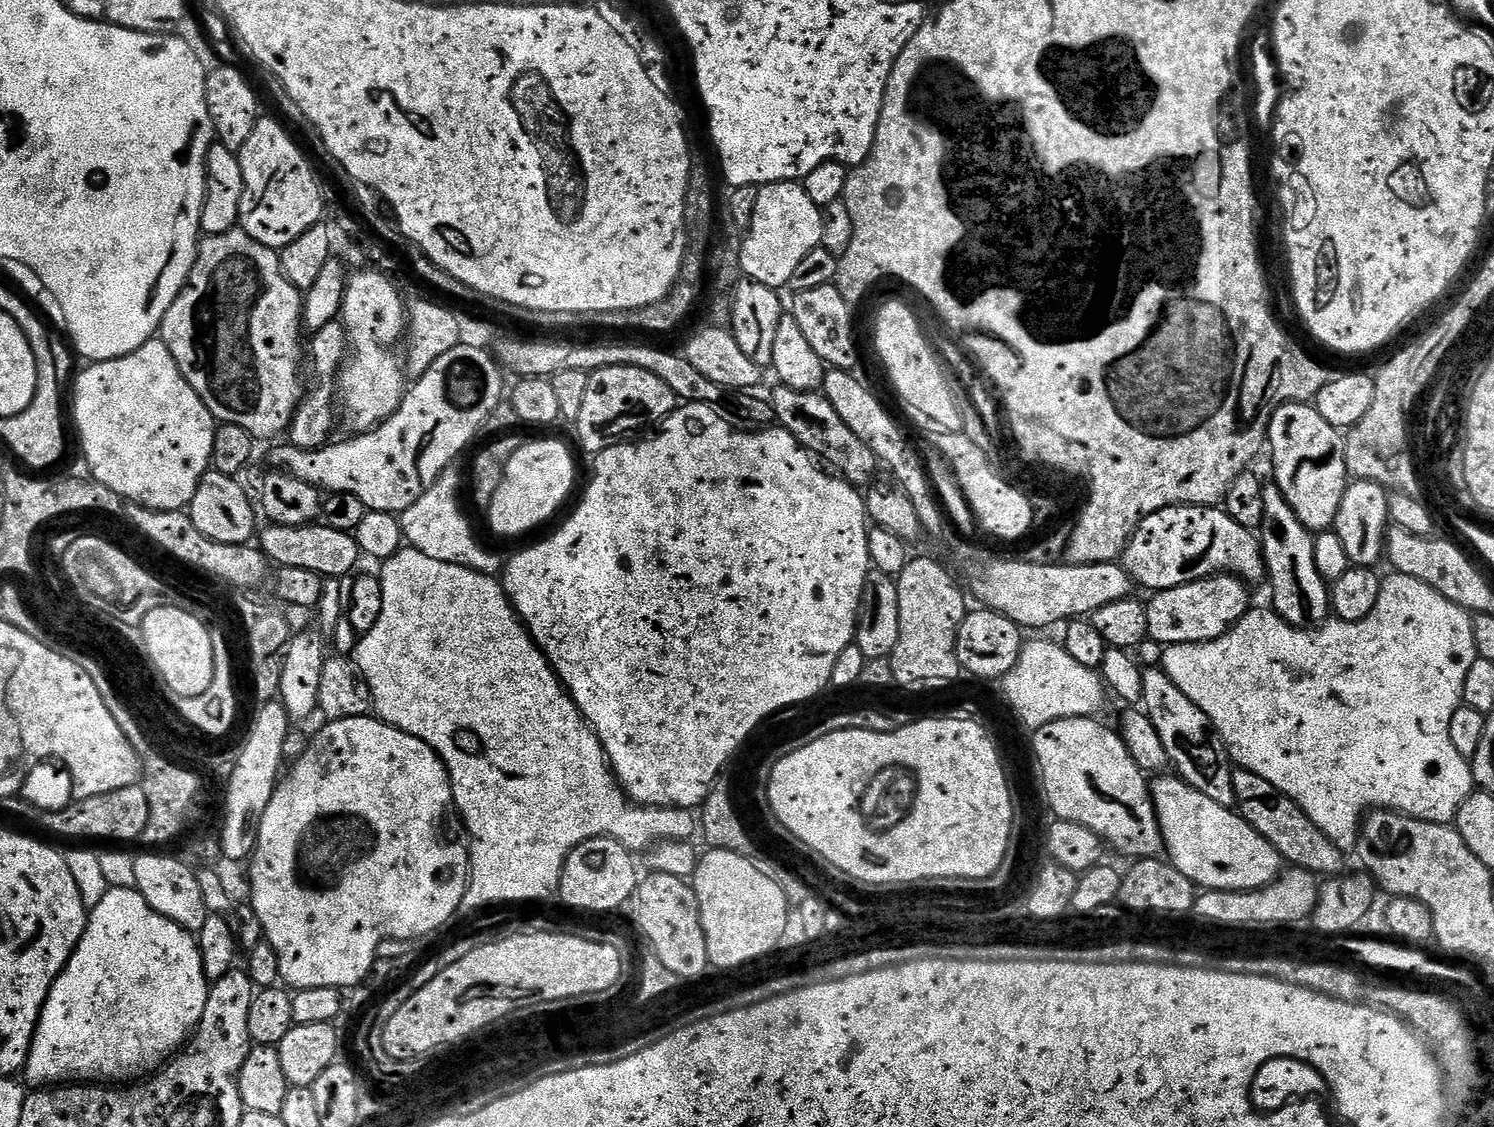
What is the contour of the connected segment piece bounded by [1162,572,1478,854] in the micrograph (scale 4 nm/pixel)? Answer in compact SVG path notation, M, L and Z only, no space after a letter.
M1401 572L1388 574L1381 579L1378 602L1362 622L1346 622L1335 618L1311 628L1296 628L1287 624L1274 610L1263 612L1253 607L1228 632L1212 641L1198 644L1170 644L1164 649L1162 667L1164 673L1172 679L1174 686L1214 722L1216 733L1223 738L1228 747L1228 755L1236 768L1244 768L1259 778L1273 784L1282 795L1286 795L1305 812L1318 830L1345 854L1356 847L1360 825L1365 815L1373 810L1395 810L1415 820L1425 820L1431 824L1451 825L1455 821L1462 802L1466 802L1474 791L1472 765L1469 757L1458 754L1454 742L1450 742L1450 718L1454 710L1462 706L1462 682L1466 682L1466 673L1478 659L1474 646L1472 616L1465 608L1459 608L1454 602L1442 598L1438 590L1418 582Z

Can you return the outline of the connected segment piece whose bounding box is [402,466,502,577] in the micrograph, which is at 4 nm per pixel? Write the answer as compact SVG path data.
M450 466L437 478L434 486L430 486L430 490L426 490L426 494L422 494L418 502L414 502L414 506L402 513L404 539L411 547L429 558L438 558L438 562L450 562L487 576L499 577L502 572L502 560L494 553L487 552L476 541L476 536L472 533L467 518L460 513L460 504L456 501L456 491L459 488L460 472L456 466Z

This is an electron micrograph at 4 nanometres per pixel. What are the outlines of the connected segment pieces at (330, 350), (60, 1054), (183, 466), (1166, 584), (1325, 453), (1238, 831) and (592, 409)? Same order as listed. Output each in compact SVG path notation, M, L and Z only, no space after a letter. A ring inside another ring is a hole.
M339 319L332 320L326 326L322 326L322 330L311 333L310 339L306 344L306 360L312 363L312 384L310 380L310 387L305 391L304 397L300 399L300 404L296 408L296 413L292 416L292 422L288 425L286 433L287 439L295 448L323 448L325 444L329 443L332 432L332 427L337 427L338 424L338 404L334 399L336 391L336 374L344 364L344 358L348 355L348 335L344 330L343 323Z
M109 888L108 893L102 898L102 902L98 902L98 906L94 906L89 911L86 930L78 942L74 954L68 959L68 965L58 974L58 978L42 1006L40 1021L36 1024L36 1033L28 1051L28 1060L22 1069L23 1083L36 1090L43 1089L45 1086L68 1086L73 1082L83 1082L88 1086L120 1086L125 1082L136 1082L141 1078L153 1075L183 1049L186 1041L200 1025L202 1010L206 1010L209 987L210 981L202 966L200 945L193 933L170 922L170 918L158 914L158 910L154 910L150 906L150 902L146 902L146 898L142 898L142 894L135 888Z
M159 338L147 340L142 347L134 350L125 356L119 356L113 360L101 360L87 365L88 369L76 380L76 397L70 400L70 412L76 415L76 428L80 431L80 444L84 447L83 459L88 468L102 482L102 486L110 486L114 494L118 494L129 505L142 508L151 508L153 512L179 512L187 509L188 503L194 498L194 490L198 490L198 482L209 471L212 462L212 451L214 450L214 434L218 423L210 414L206 402L198 398L194 386L186 382L182 370L178 370L178 362L174 362L174 354L164 345L164 341Z
M1177 504L1175 508L1163 508L1147 516L1129 538L1124 548L1122 566L1128 571L1133 585L1140 587L1141 584L1149 588L1152 594L1221 574L1231 574L1245 582L1263 581L1266 576L1264 548L1260 545L1259 535L1253 529L1238 526L1238 522L1234 522L1234 518L1230 518L1223 507L1195 504Z
M1311 403L1306 404L1282 404L1272 414L1272 421L1268 423L1266 437L1267 447L1272 447L1272 472L1276 475L1275 487L1282 490L1286 502L1294 510L1298 522L1306 526L1313 534L1327 532L1335 525L1338 506L1342 504L1344 491L1347 490L1350 477L1346 466L1346 454L1344 453L1345 437L1341 429L1330 426L1322 414Z
M1160 774L1151 781L1152 802L1156 806L1156 816L1160 820L1160 833L1164 839L1164 852L1167 859L1190 882L1204 890L1214 892L1252 892L1256 888L1264 888L1273 884L1282 871L1282 859L1278 850L1248 825L1236 810L1226 806L1218 806L1218 802L1210 802L1206 794L1198 794L1181 780L1179 775Z
M606 366L588 373L586 399L582 410L574 421L576 436L589 454L605 452L607 448L621 438L632 438L635 432L643 428L659 425L672 412L676 411L678 401L674 390L662 382L650 370L634 366Z

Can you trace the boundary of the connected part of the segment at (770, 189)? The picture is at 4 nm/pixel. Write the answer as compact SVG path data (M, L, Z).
M787 180L763 185L746 229L748 237L743 237L740 245L741 273L767 288L783 289L802 258L806 258L810 250L821 247L825 223L825 213L810 202L810 194L806 194L803 183Z

